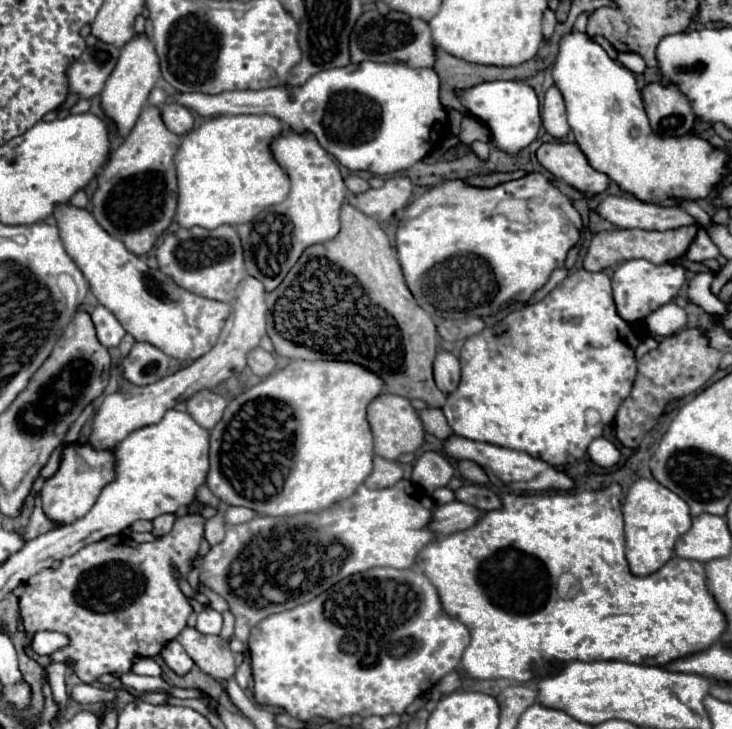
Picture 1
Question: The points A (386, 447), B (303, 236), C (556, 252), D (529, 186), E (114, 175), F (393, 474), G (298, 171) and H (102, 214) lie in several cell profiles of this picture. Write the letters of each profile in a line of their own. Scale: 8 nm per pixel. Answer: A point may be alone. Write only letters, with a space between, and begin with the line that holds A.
A
B G
C D
E H
F

